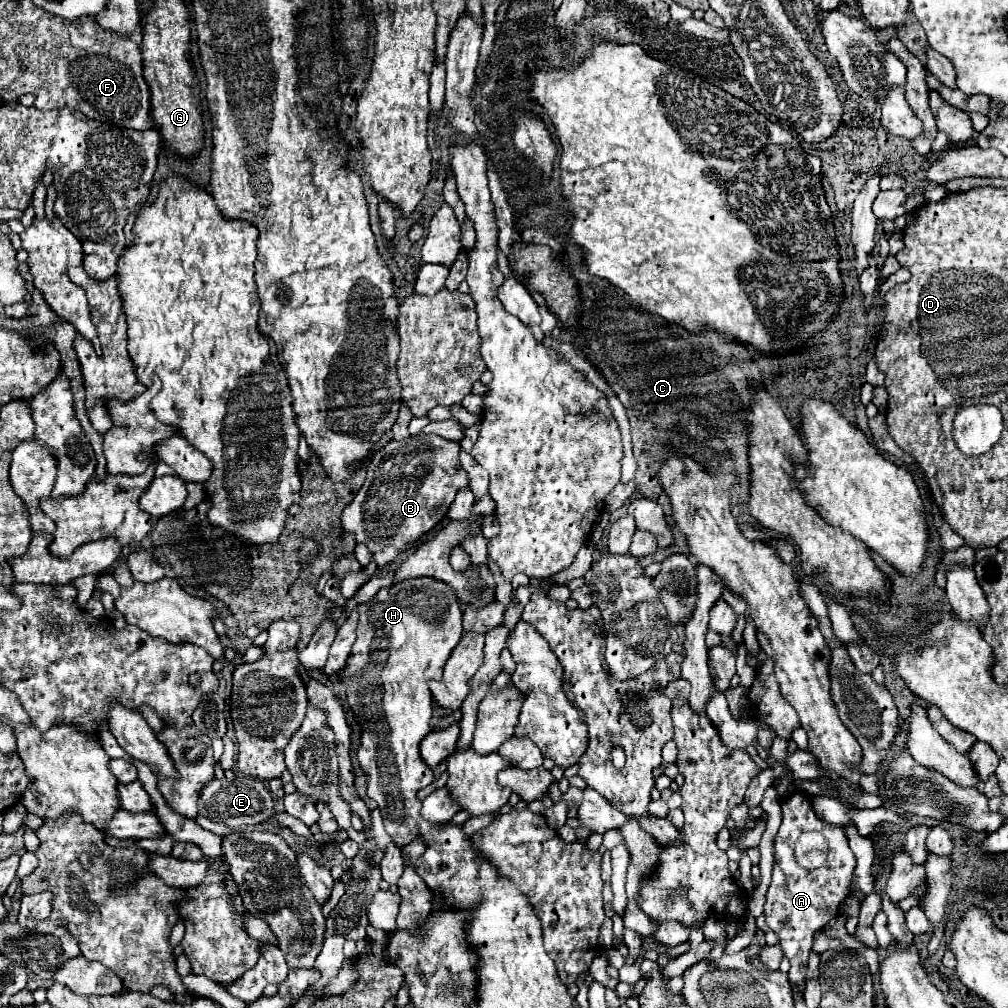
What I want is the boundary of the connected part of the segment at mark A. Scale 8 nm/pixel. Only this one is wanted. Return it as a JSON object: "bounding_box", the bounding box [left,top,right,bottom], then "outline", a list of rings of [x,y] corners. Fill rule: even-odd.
{"bounding_box":[765,791,855,989],"outline":[[[795,791],[789,797],[781,801],[781,813],[783,821],[779,827],[779,833],[775,835],[775,851],[773,851],[773,875],[771,885],[767,889],[767,901],[765,901],[765,921],[767,925],[777,933],[781,947],[785,951],[785,957],[791,963],[789,969],[789,981],[797,983],[801,989],[805,987],[805,973],[807,973],[807,961],[813,945],[815,931],[825,929],[825,925],[839,915],[841,903],[849,895],[851,877],[855,869],[855,855],[847,845],[847,837],[843,833],[843,827],[829,825],[821,821],[811,805],[811,797],[805,791]],[[805,831],[817,831],[823,833],[827,839],[829,851],[823,867],[819,869],[803,869],[795,859],[795,843],[801,833]]]}

